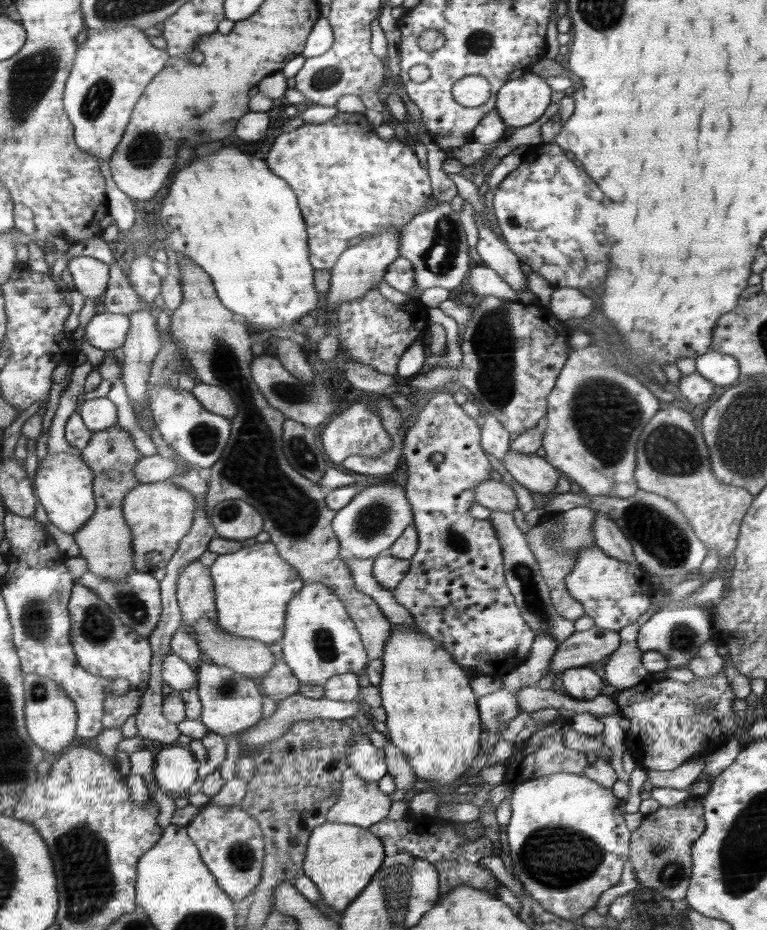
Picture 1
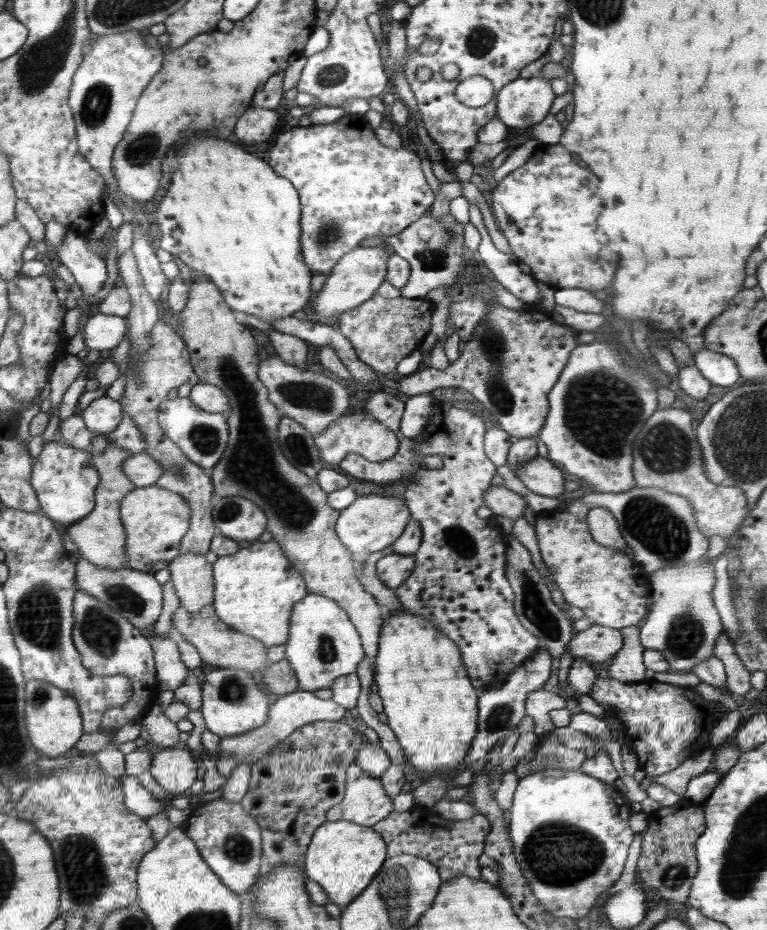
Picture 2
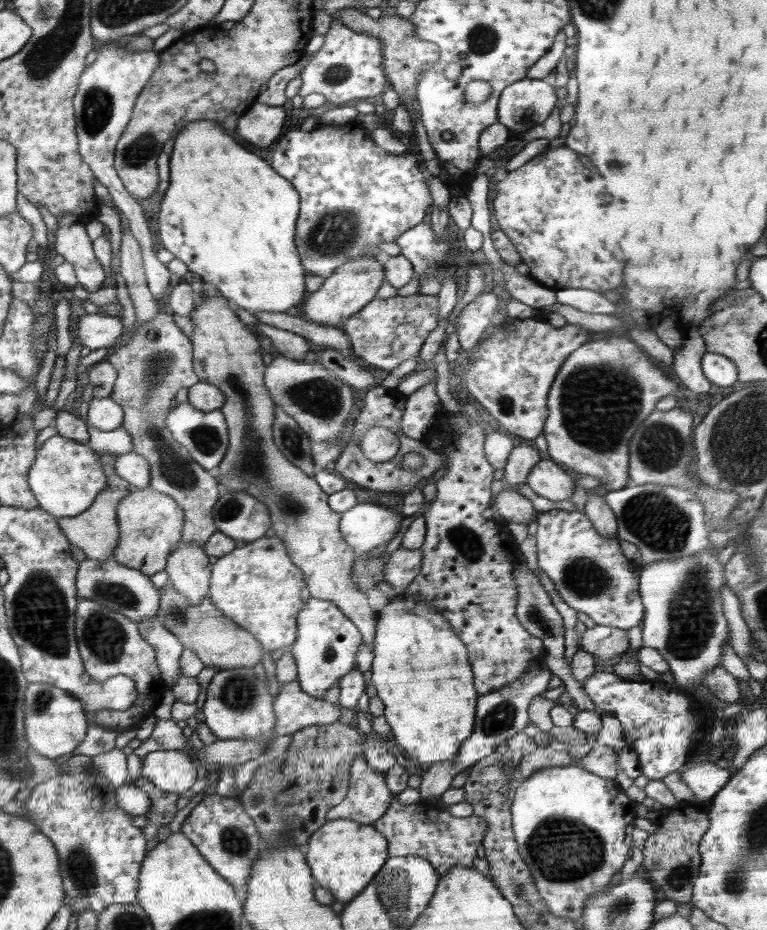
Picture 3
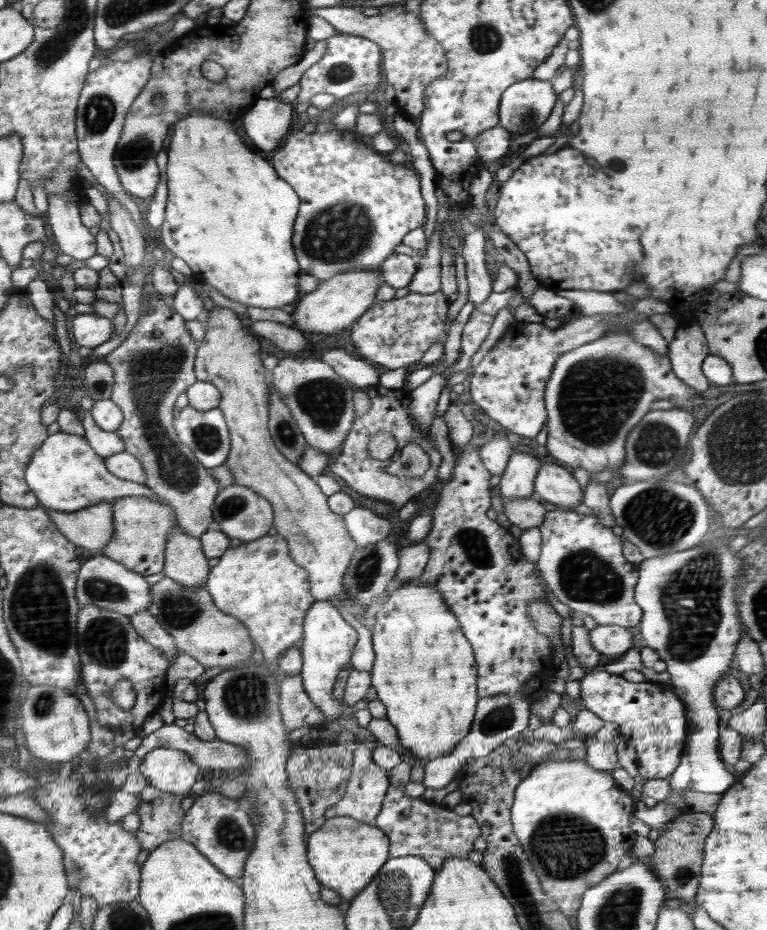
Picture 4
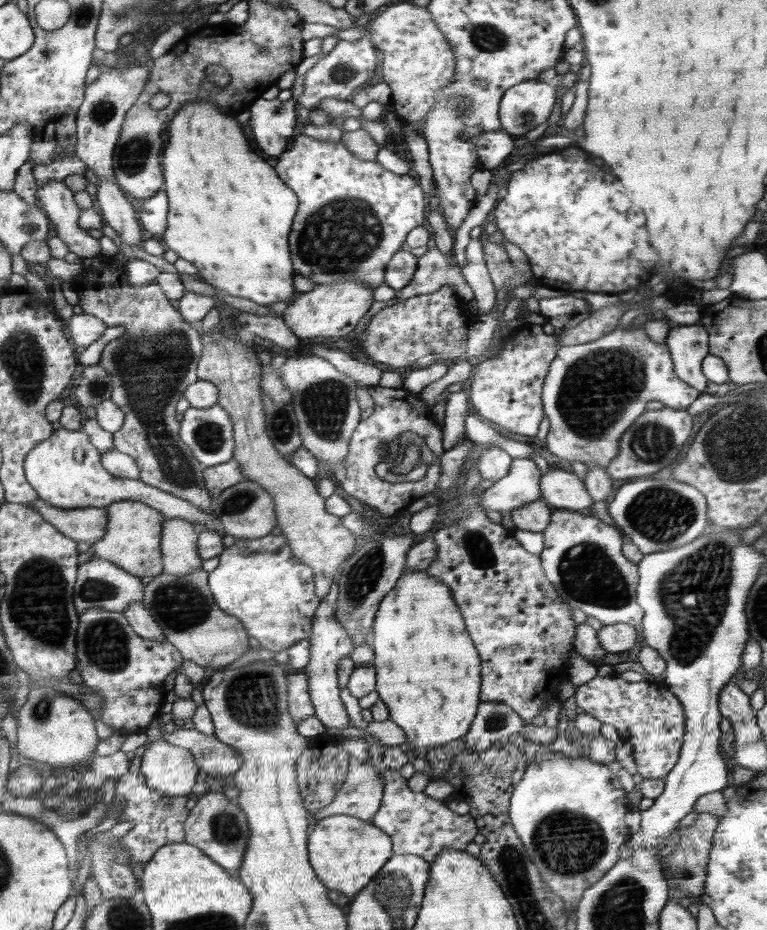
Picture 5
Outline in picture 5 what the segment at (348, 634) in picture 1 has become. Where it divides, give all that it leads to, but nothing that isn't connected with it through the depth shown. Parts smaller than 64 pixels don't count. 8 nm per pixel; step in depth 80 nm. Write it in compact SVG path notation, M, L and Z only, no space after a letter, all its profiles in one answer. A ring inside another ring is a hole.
M326 600L319 604L316 610L316 616L312 619L310 641L310 658L303 672L308 678L308 692L315 708L315 717L326 727L330 728L348 728L349 716L344 703L339 696L337 668L340 665L341 658L348 656L354 650L351 636L348 636L348 629L336 621L336 612L334 606Z

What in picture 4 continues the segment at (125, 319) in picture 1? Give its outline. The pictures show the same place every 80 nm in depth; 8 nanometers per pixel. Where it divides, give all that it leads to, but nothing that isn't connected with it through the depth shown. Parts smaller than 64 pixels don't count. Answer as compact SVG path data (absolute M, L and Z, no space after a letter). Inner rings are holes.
M95 313L77 314L72 321L76 344L85 347L87 351L94 350L112 338L112 328L110 317L98 316Z

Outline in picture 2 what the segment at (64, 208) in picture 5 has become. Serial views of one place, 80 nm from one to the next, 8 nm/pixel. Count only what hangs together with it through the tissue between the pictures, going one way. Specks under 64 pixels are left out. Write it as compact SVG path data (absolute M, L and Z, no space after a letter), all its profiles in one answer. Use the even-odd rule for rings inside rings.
M67 231L57 250L61 264L65 264L72 272L82 294L94 295L102 290L108 278L105 259L88 250L86 236Z

